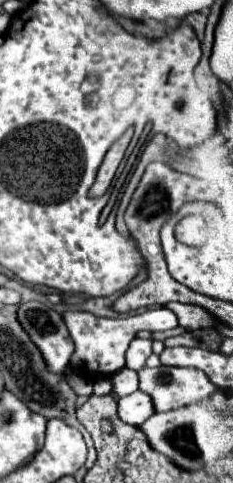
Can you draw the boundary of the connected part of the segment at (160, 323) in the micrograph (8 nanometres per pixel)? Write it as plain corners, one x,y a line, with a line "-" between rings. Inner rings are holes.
169,308
147,310
143,314
127,318
97,318
89,312
65,312
63,320
75,342
73,362
81,364
89,378
111,376
119,372
125,366
125,350
129,348
129,342
137,336
137,332
163,332
169,328
177,328
177,316

